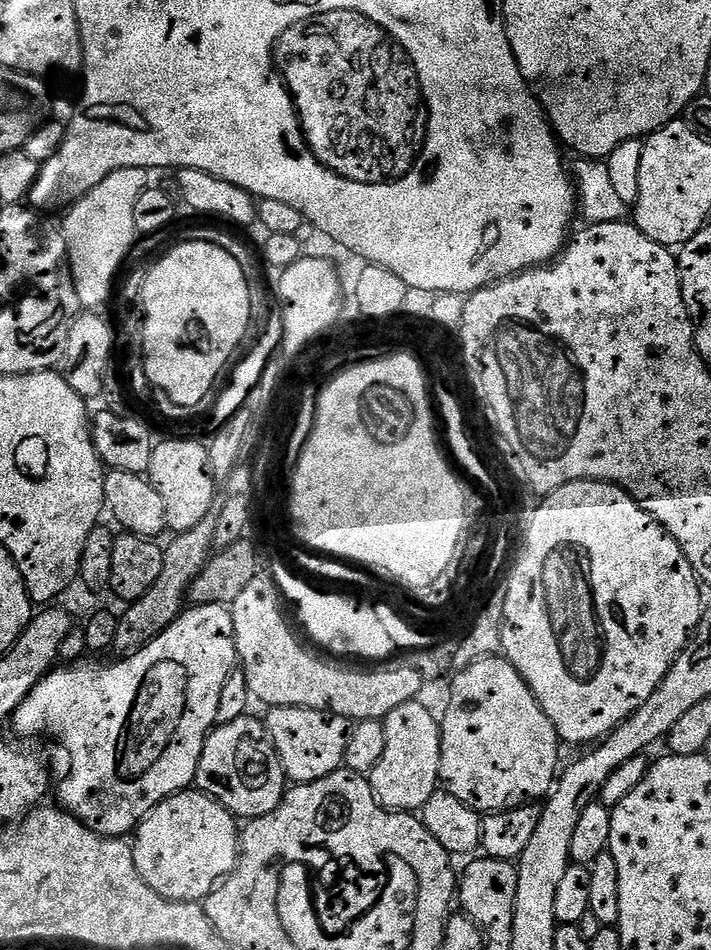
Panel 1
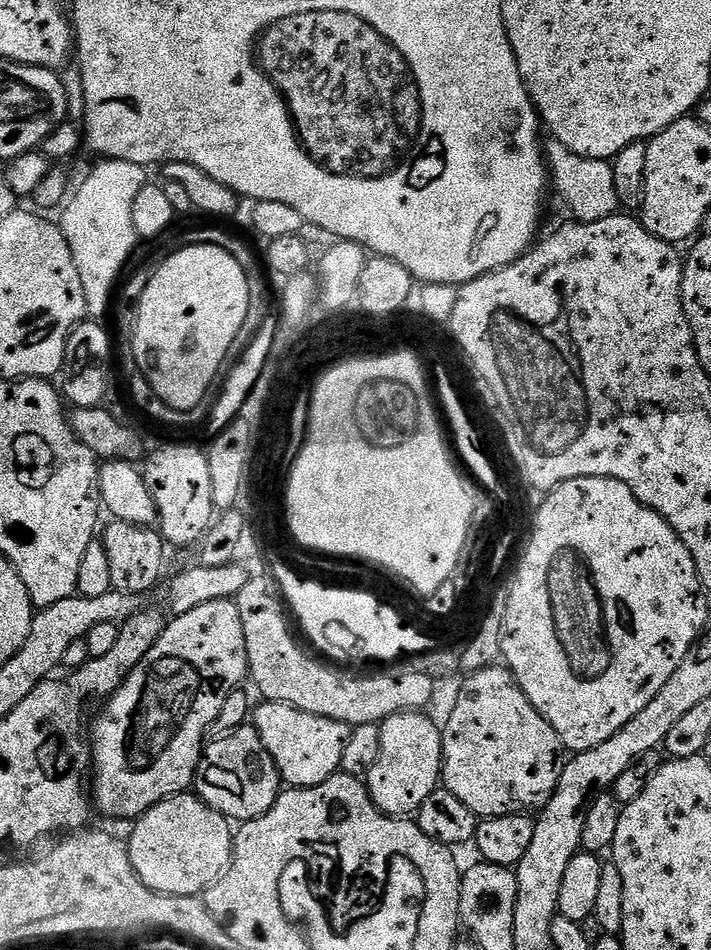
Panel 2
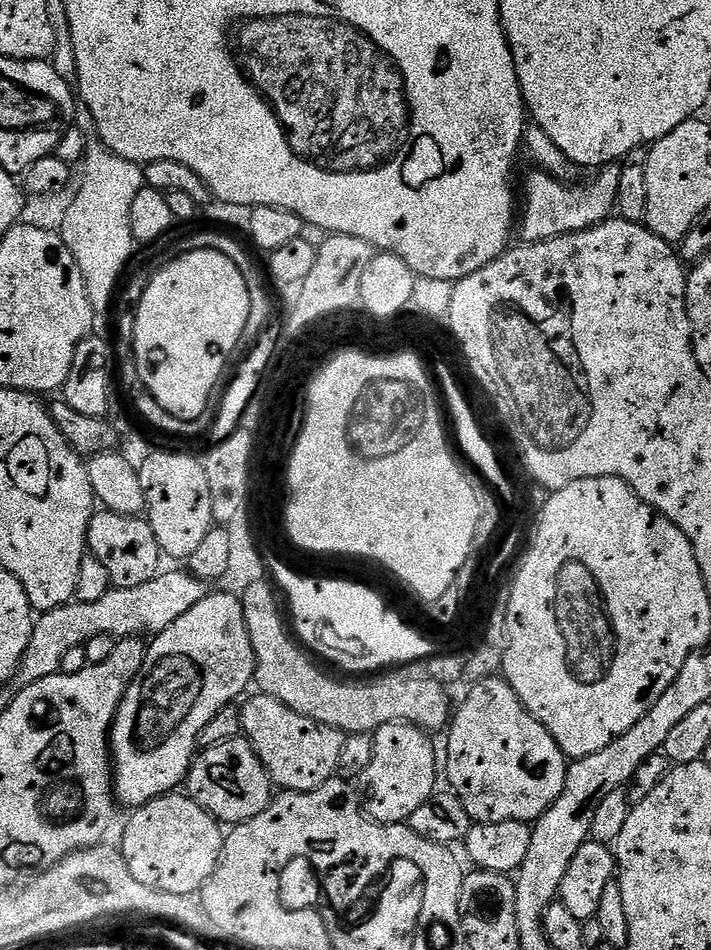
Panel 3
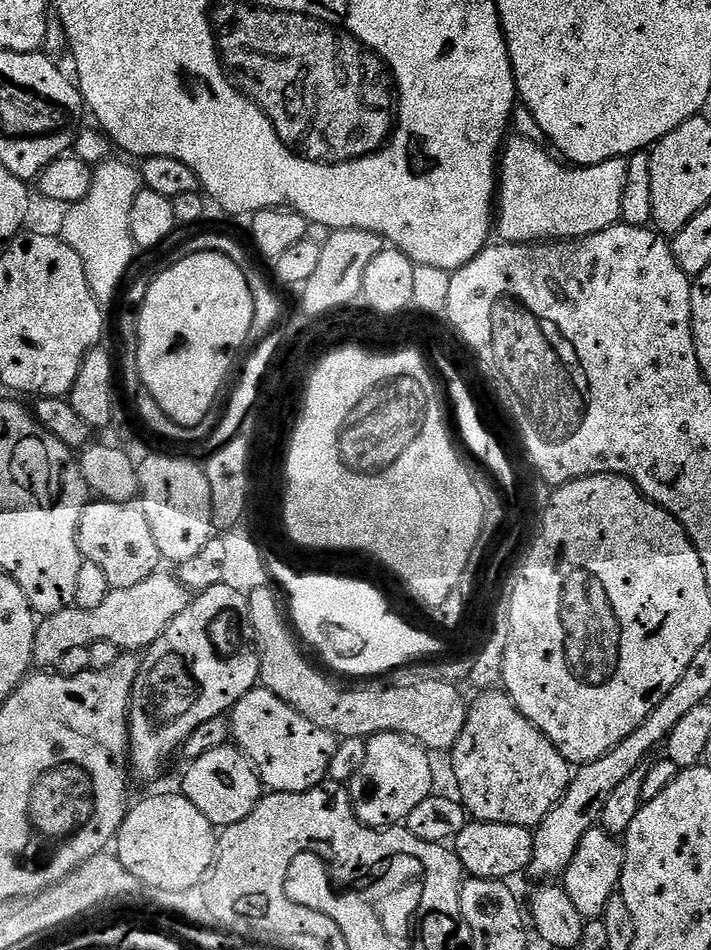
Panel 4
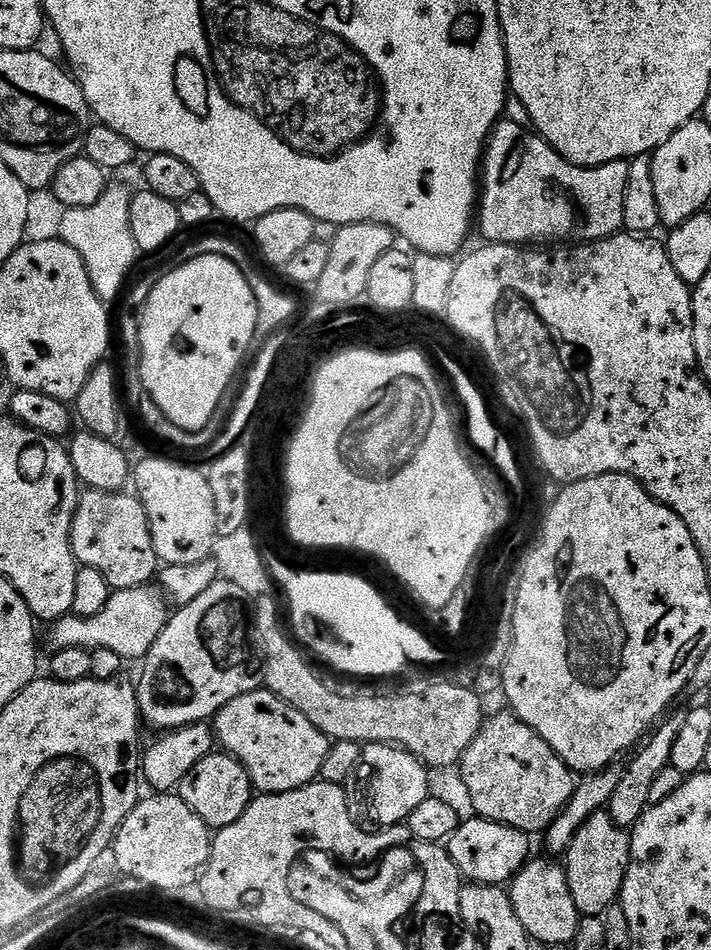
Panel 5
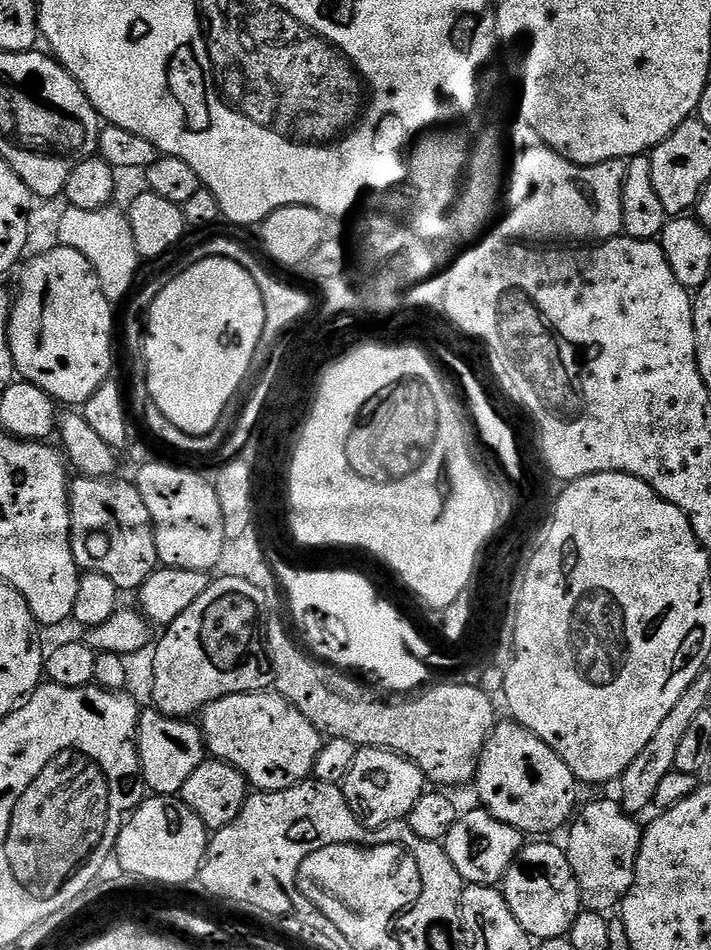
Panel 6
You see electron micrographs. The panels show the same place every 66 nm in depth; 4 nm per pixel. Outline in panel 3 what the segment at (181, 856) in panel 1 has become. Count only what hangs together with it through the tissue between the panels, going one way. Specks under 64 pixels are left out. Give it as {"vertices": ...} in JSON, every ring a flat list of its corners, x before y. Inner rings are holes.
{"vertices":[[187,794,160,796,157,800,135,809,131,815,132,817,124,824,124,837,118,841,119,850,126,858,130,874,134,874,134,878,138,878,142,886,150,886,154,890,166,890,166,894,199,893,200,887,220,865,225,838,220,821,215,820,205,808,194,803,192,797]]}

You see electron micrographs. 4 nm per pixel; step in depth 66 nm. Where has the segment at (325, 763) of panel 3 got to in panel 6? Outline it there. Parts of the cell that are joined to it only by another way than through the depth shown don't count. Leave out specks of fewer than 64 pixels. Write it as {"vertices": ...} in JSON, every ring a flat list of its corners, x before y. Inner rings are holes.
{"vertices":[[275,690,218,698,202,709,198,723,207,751,215,759,234,766,253,789,262,792,286,790,309,779,322,743,320,731]]}

